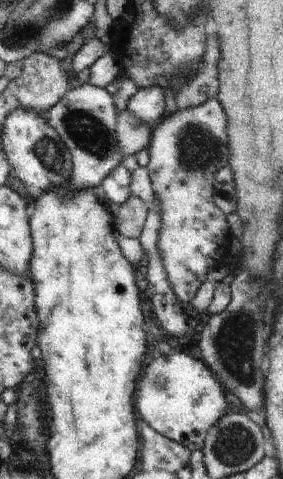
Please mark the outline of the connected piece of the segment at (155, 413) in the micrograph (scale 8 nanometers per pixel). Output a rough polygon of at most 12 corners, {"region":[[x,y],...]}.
{"region":[[160,355],[136,380],[140,416],[168,440],[202,450],[226,414],[212,370]]}

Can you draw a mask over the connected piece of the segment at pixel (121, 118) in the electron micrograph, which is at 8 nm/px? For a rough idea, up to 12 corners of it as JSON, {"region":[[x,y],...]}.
{"region":[[128,110],[118,113],[116,142],[124,156],[150,144],[153,131]]}

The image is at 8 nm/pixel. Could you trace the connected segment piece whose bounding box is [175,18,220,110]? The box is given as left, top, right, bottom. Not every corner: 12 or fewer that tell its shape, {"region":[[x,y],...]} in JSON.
{"region":[[214,22],[200,74],[175,95],[177,110],[197,107],[218,92],[216,64],[220,58]]}

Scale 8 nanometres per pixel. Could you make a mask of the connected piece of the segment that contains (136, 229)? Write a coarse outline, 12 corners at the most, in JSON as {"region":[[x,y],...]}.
{"region":[[130,195],[118,208],[114,226],[124,238],[141,235],[144,201]]}

